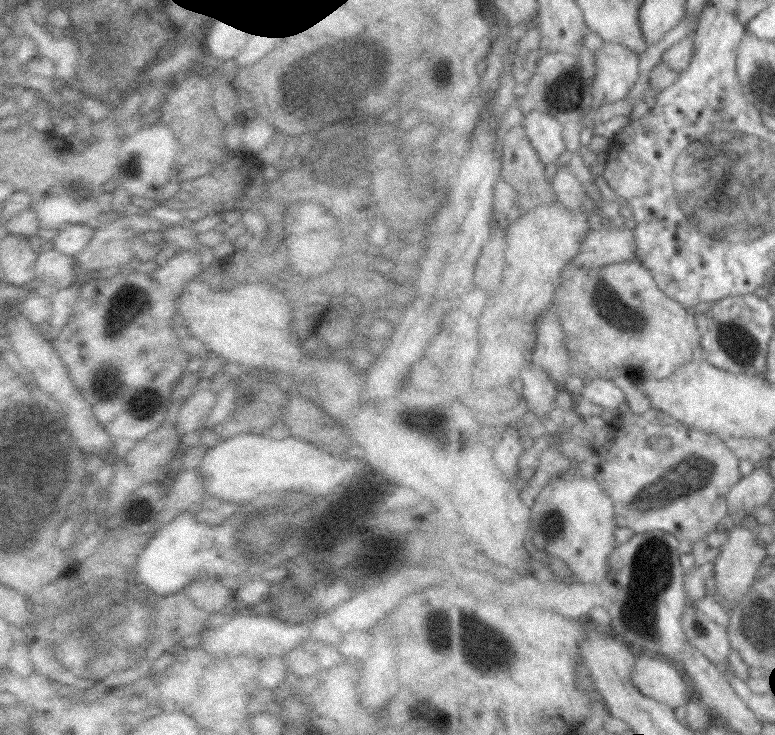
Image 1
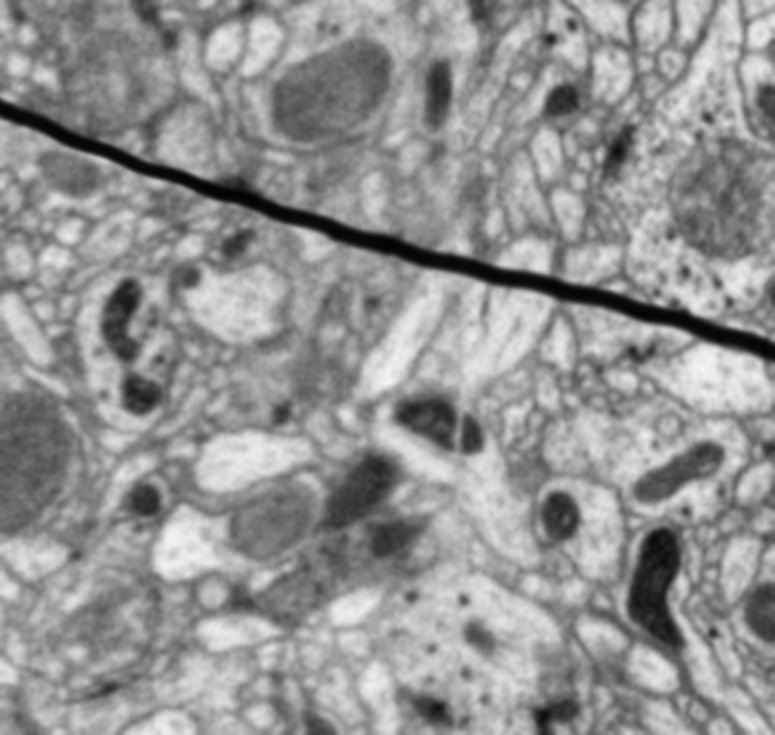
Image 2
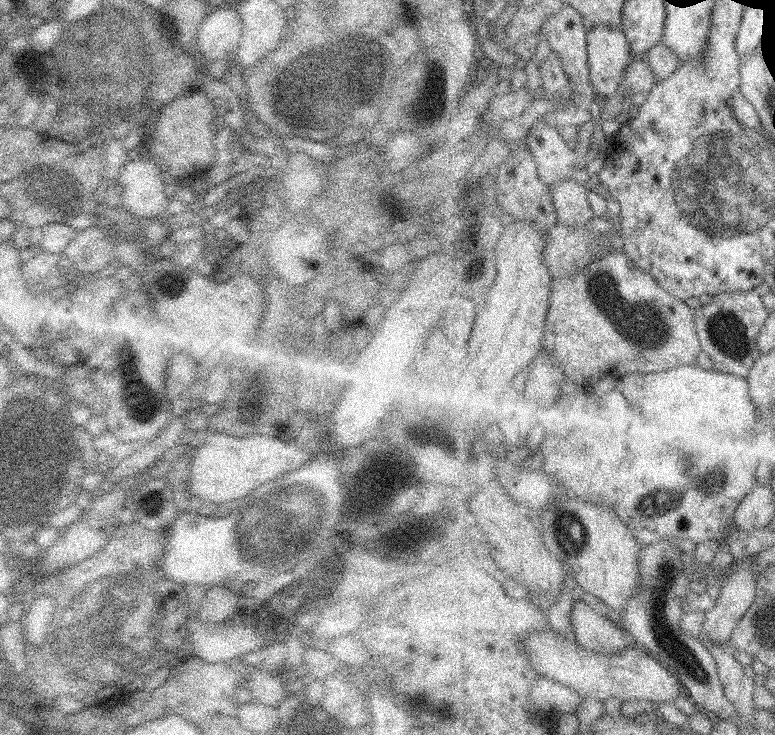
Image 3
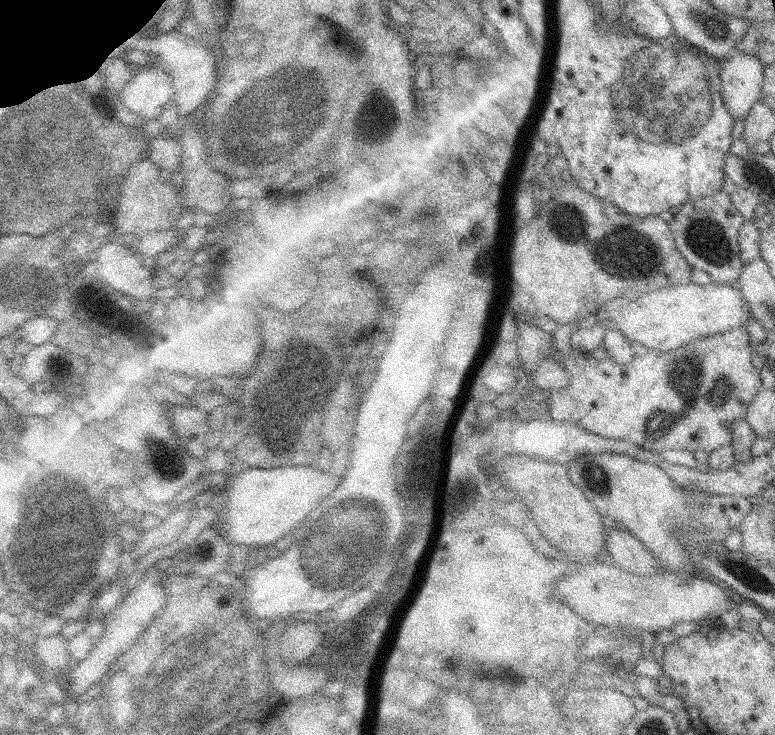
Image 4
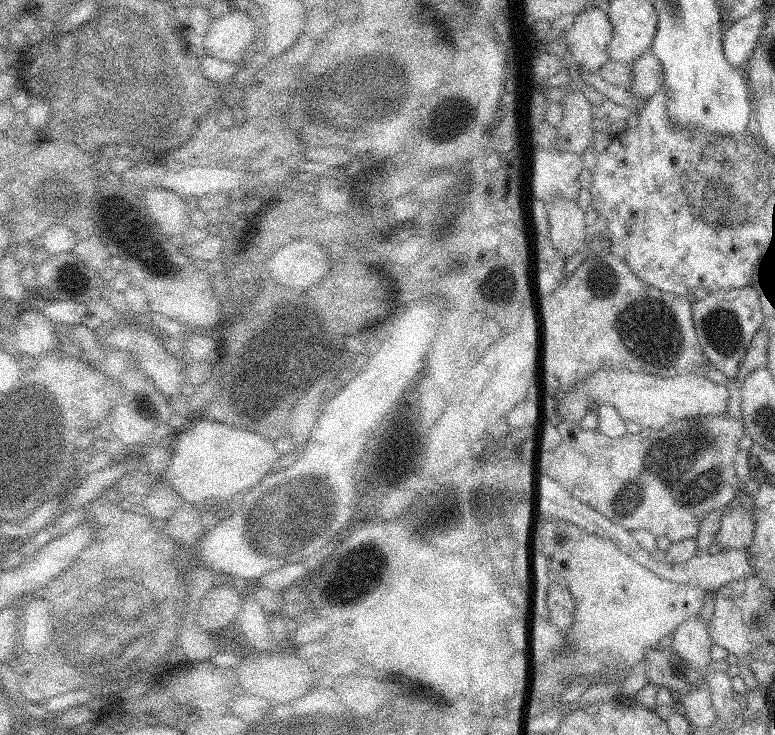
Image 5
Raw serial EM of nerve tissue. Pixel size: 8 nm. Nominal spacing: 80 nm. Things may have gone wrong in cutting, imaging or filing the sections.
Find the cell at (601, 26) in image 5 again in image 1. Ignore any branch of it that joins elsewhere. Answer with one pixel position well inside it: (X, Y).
(617, 66)

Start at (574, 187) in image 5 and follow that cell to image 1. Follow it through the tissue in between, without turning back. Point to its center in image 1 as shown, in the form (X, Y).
(547, 134)

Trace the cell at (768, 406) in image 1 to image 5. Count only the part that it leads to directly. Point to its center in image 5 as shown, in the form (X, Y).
(652, 402)

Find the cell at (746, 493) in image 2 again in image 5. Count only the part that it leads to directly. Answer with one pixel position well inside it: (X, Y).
(737, 531)

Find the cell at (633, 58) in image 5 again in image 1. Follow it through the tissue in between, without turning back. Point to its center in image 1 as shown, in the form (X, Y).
(665, 9)

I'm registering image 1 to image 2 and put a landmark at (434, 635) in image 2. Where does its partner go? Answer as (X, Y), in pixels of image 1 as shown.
(432, 640)

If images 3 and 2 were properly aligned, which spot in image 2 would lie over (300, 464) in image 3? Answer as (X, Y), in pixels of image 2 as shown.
(295, 458)

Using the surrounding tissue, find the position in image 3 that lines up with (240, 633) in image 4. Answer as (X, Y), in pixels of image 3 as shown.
(165, 585)

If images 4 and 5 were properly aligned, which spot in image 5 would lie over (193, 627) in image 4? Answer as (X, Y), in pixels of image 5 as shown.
(125, 568)

